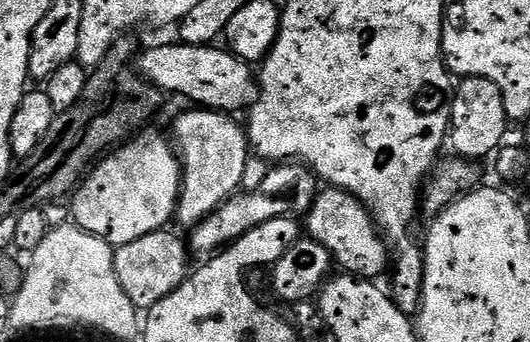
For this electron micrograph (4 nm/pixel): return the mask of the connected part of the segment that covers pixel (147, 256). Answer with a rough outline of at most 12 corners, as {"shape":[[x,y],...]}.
{"shape":[[171,230],[115,248],[118,281],[151,309],[190,274]]}

